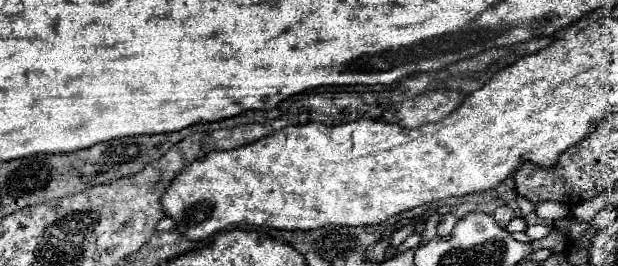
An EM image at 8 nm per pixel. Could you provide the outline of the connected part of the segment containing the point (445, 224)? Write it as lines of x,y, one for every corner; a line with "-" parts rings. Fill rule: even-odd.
452,213
442,215
442,221
440,221
440,225
438,225
438,235
448,237
448,235
452,233
452,229
454,229
456,223
458,223
458,217
456,217
456,215
452,215

